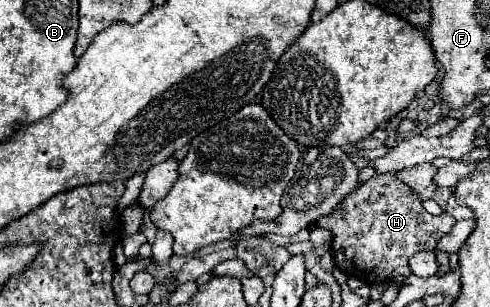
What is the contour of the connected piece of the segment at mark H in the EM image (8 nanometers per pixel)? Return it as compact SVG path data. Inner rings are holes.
M385 174L385 176L373 176L369 178L359 190L355 190L351 196L345 198L345 210L341 214L329 214L319 220L321 228L329 228L333 232L333 258L335 266L343 270L347 276L357 276L365 284L379 284L379 282L391 282L395 276L411 276L409 270L409 258L415 252L421 250L433 250L437 240L445 236L453 228L455 220L449 214L433 216L425 212L421 206L419 196L403 182L397 180L395 174Z

